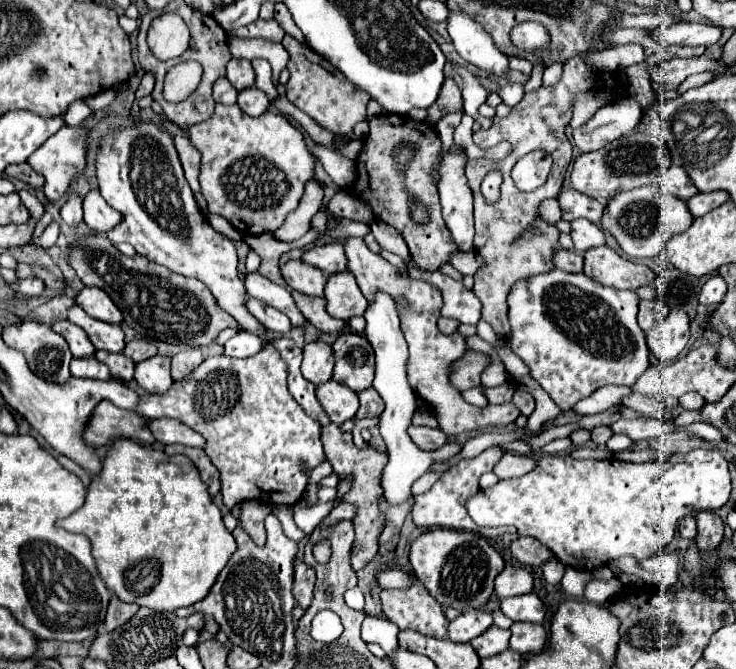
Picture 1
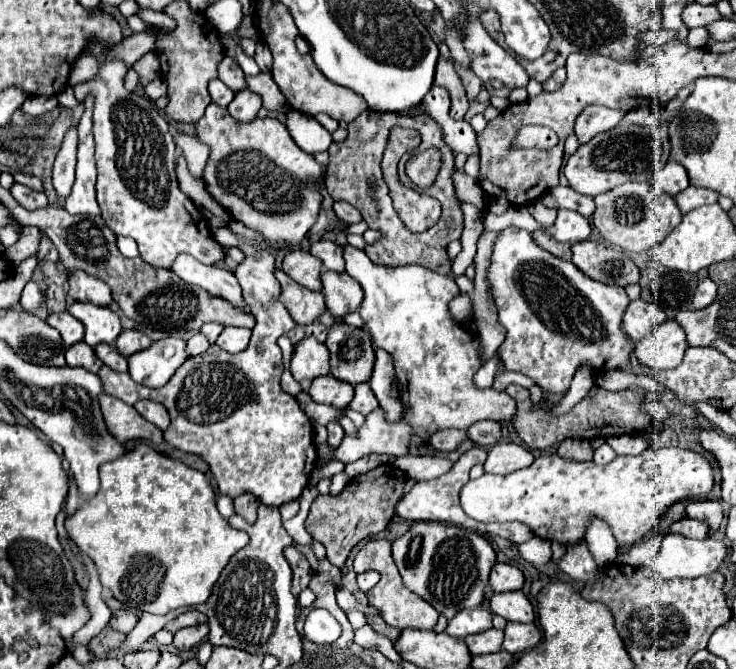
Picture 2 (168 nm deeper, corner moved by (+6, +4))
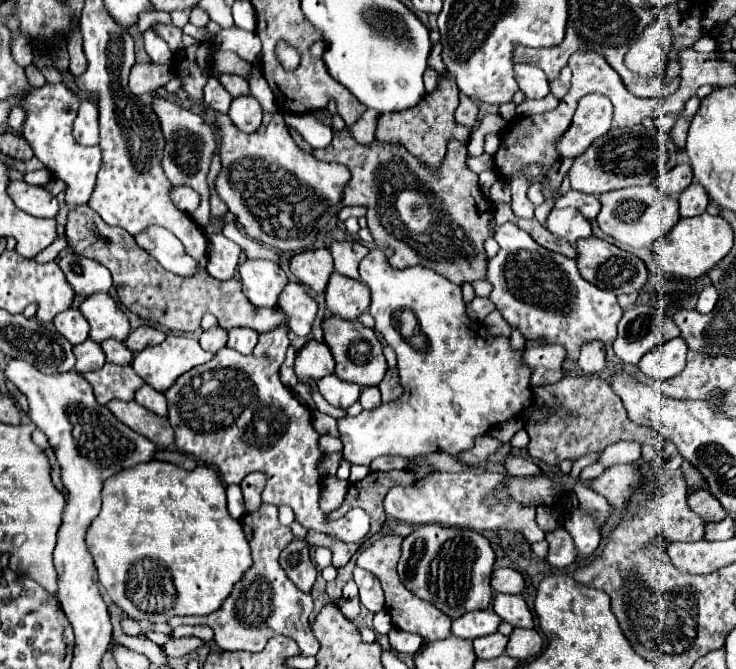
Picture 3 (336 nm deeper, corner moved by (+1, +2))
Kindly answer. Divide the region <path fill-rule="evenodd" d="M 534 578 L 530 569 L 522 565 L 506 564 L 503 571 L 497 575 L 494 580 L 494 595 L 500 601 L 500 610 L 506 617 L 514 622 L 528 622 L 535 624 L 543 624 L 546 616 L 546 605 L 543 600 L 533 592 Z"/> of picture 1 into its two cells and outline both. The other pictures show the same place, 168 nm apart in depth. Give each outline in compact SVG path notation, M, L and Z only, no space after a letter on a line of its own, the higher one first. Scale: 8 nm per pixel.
M507 563L494 580L494 595L502 600L531 593L534 588L533 582L530 569Z
M534 592L502 599L500 610L514 622L543 624L546 616L546 605Z

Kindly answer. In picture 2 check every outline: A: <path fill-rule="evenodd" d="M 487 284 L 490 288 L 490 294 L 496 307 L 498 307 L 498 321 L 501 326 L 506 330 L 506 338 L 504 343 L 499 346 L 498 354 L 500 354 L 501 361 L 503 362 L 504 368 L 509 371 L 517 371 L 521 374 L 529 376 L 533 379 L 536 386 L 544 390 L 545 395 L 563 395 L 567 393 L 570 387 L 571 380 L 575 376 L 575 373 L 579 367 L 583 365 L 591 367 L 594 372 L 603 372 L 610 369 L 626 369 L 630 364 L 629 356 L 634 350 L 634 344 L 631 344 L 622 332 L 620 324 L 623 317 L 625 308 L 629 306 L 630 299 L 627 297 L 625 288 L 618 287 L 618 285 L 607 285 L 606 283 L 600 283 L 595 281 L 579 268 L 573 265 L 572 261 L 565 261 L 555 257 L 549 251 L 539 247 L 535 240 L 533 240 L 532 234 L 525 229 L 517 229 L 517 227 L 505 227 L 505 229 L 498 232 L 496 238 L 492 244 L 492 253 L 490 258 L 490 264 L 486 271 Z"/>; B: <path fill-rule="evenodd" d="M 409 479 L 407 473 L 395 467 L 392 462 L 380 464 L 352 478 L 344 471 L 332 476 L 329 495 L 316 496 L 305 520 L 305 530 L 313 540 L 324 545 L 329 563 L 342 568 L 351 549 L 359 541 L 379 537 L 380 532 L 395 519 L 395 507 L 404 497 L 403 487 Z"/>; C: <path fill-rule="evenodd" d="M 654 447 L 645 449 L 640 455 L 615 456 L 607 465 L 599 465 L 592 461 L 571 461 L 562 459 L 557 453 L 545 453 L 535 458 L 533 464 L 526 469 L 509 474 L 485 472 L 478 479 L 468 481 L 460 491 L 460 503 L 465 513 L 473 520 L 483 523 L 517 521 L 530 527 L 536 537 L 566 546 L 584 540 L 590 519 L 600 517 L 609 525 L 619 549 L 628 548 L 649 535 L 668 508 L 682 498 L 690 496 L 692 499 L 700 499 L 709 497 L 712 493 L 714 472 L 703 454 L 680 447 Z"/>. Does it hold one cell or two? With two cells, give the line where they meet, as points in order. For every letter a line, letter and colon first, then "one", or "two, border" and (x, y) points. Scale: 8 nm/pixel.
A: one
B: two, border (350, 478), (335, 496), (329, 495)
C: one

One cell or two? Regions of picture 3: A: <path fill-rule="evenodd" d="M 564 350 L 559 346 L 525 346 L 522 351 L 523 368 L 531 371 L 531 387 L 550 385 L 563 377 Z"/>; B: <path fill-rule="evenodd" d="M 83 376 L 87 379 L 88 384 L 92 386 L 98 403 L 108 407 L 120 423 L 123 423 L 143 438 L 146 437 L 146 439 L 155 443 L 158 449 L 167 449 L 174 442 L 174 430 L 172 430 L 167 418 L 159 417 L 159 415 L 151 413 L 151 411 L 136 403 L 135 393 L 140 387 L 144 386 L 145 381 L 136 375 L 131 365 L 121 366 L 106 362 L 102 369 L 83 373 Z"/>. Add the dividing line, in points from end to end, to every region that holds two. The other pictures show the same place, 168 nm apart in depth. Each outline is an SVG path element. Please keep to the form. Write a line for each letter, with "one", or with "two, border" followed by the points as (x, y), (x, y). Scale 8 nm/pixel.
A: one
B: two, border (134, 400), (127, 401), (114, 398), (105, 406)

